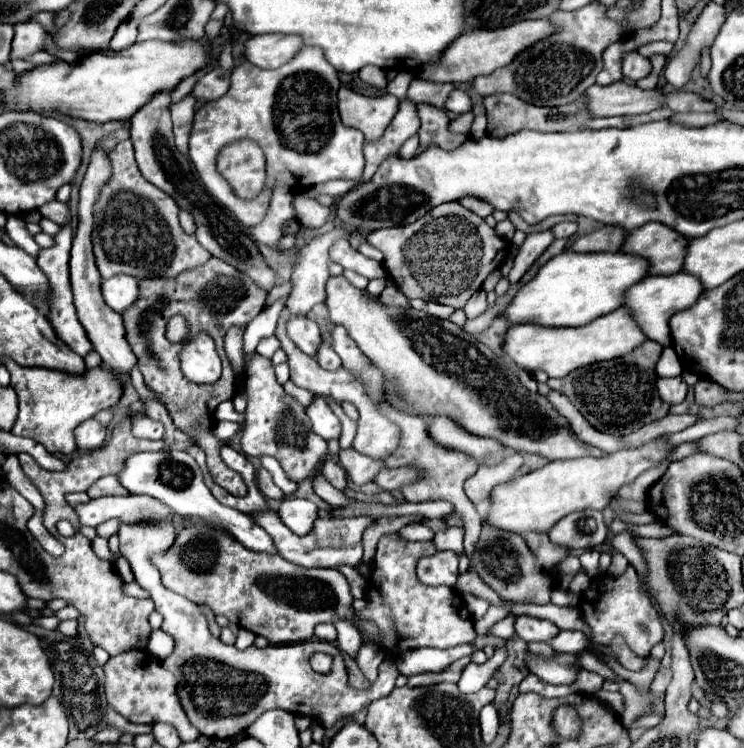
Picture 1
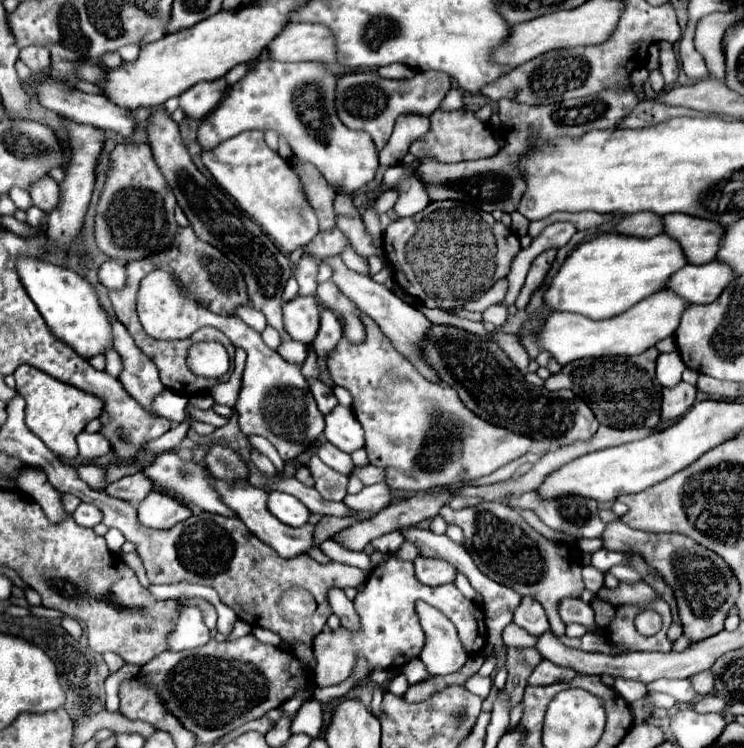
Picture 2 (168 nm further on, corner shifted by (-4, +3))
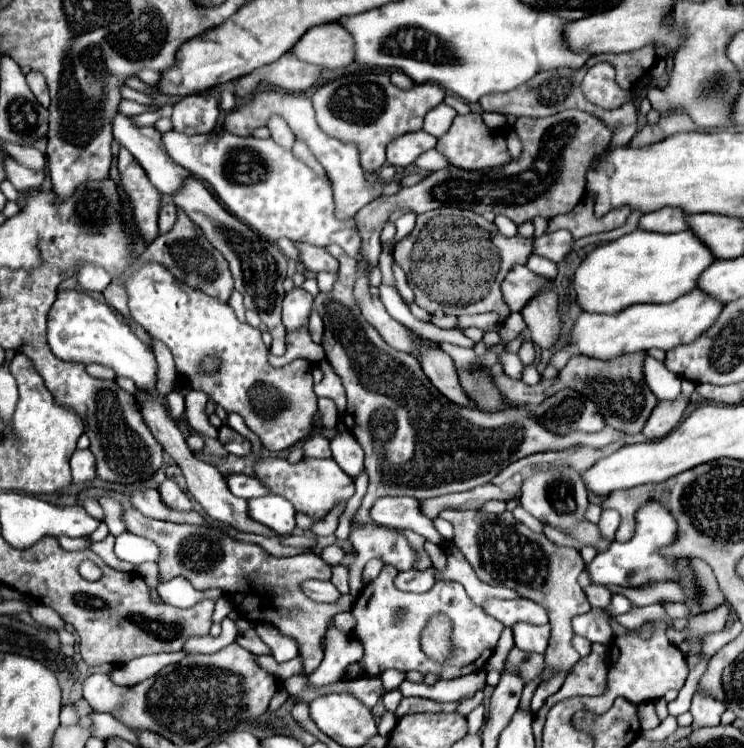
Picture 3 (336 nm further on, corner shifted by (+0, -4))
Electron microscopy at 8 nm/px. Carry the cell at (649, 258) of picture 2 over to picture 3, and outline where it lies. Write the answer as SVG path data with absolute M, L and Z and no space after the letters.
M635 230L615 242L593 250L573 276L577 302L585 312L617 314L631 304L673 302L697 288L697 280L707 266L715 262L711 250L695 236L693 230L677 234L655 234Z

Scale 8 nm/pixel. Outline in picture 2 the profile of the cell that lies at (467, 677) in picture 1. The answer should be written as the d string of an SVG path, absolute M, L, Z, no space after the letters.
M475 673L475 675L471 675L471 679L467 679L465 689L485 699L489 695L489 689L491 689L491 677L481 677L479 673Z

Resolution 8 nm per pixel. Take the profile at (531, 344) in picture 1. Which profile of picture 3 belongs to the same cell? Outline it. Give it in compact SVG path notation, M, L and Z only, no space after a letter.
M693 290L691 294L685 294L683 298L669 304L635 304L627 306L627 310L621 310L619 314L609 316L583 312L575 322L571 344L577 352L585 356L605 360L621 354L643 352L649 348L671 350L675 346L693 342L695 338L699 338L699 334L707 332L715 324L715 318L719 318L723 306L723 302L717 302L703 290Z

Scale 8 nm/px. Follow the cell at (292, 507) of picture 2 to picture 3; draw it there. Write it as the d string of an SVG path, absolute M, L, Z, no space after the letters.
M267 494L263 498L251 498L247 512L249 518L271 528L279 536L287 536L295 528L295 510L291 502L281 496Z

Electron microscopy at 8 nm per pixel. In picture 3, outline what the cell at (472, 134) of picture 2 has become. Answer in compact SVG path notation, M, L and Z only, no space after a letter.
M469 112L465 116L455 116L451 128L447 134L443 134L437 142L437 150L449 158L449 162L463 170L485 170L485 168L497 168L505 166L505 162L511 162L511 154L507 150L505 134L501 130L493 130L485 126L481 114Z

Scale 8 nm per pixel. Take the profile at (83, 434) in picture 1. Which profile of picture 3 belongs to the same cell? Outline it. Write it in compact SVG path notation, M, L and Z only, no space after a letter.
M75 450L71 456L73 482L91 482L95 478L95 456L91 450Z

